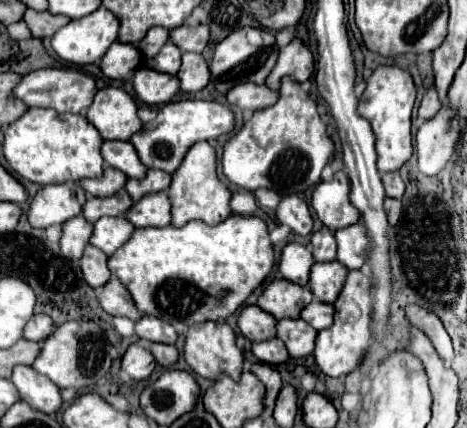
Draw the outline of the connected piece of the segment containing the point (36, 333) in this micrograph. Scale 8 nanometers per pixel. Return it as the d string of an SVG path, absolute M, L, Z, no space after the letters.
M34 314L30 324L24 328L24 338L32 342L42 342L52 332L52 318L48 314Z

